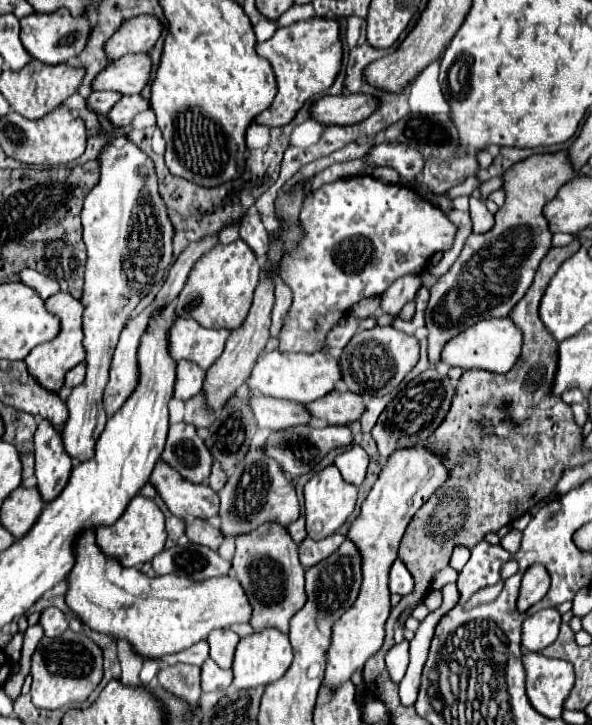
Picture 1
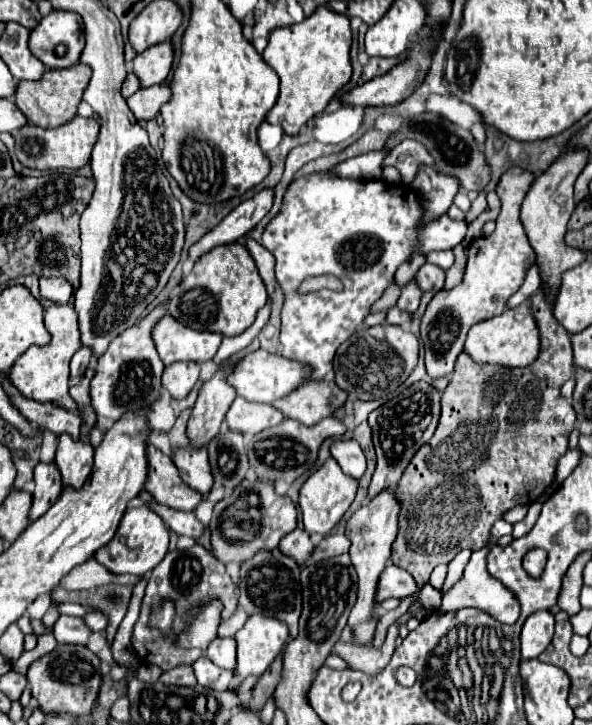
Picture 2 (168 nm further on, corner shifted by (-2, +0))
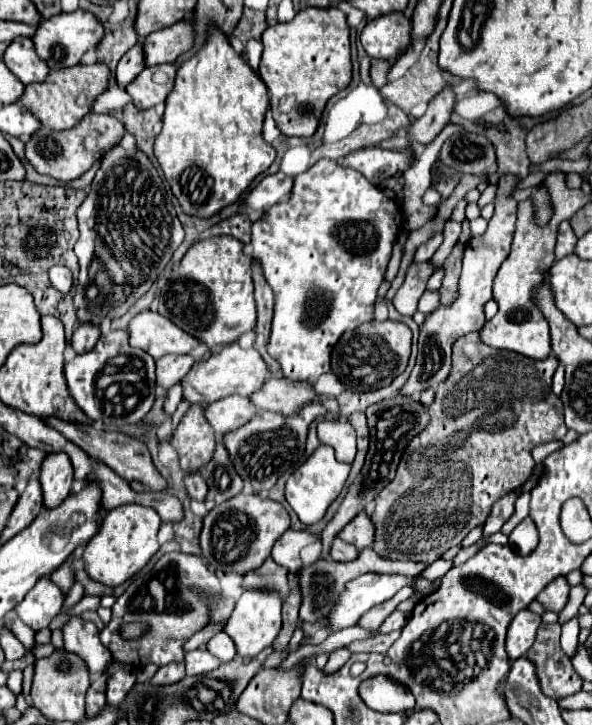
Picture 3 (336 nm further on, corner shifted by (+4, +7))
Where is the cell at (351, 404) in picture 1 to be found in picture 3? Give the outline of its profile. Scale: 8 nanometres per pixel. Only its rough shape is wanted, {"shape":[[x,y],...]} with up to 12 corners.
{"shape":[[269,377],[249,399],[257,409],[293,415],[315,401],[311,385]]}

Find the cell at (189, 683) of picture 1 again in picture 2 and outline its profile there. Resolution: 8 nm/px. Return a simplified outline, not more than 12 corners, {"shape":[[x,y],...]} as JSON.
{"shape":[[177,666],[161,674],[163,684],[197,686],[191,666]]}

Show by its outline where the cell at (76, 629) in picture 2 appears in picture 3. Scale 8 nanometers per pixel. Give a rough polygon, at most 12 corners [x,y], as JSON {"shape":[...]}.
{"shape":[[79,617],[63,629],[65,649],[79,655],[91,675],[109,667],[111,651],[99,631]]}

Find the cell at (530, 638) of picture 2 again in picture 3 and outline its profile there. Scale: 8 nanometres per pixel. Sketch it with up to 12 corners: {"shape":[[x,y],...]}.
{"shape":[[523,609],[507,629],[505,651],[515,661],[531,649],[541,617]]}

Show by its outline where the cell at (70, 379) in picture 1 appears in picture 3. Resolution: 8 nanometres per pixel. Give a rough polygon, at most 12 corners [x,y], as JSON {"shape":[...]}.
{"shape":[[79,325],[73,333],[75,353],[87,353],[101,337],[97,325]]}

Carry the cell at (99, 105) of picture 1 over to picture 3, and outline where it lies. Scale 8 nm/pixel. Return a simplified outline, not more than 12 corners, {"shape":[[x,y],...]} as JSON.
{"shape":[[135,43],[119,61],[119,87],[129,85],[143,67],[143,47]]}

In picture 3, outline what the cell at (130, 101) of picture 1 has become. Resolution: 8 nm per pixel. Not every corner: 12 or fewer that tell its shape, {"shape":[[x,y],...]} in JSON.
{"shape":[[173,63],[145,67],[129,85],[137,109],[163,103],[173,89]]}

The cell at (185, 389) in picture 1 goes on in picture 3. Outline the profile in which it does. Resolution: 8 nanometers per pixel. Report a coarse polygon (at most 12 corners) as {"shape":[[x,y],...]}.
{"shape":[[191,355],[155,361],[157,385],[169,389],[193,367]]}

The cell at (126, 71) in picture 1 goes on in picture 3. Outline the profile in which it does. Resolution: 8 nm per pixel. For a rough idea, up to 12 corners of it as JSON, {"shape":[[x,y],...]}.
{"shape":[[193,17],[143,39],[145,65],[173,63],[195,41]]}

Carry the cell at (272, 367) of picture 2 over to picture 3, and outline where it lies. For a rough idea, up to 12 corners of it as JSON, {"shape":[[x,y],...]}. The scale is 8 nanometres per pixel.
{"shape":[[225,345],[179,381],[207,405],[249,397],[269,369],[253,347]]}

